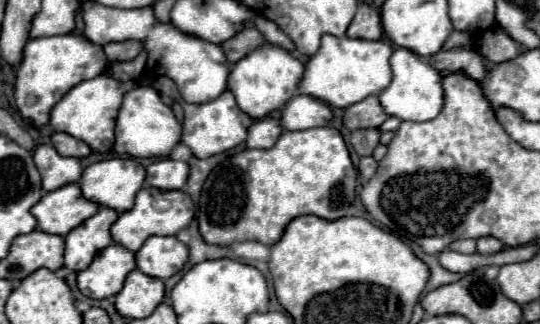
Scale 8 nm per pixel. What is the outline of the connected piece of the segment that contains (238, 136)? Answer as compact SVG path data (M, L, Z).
M159 77L153 87L165 95L169 95L171 99L179 101L183 105L183 111L185 111L185 119L183 119L183 135L181 135L181 143L185 143L195 157L199 159L207 159L211 155L217 155L217 153L223 153L223 151L229 151L233 147L237 147L239 143L245 141L247 137L247 129L249 125L253 123L249 115L245 115L237 103L235 103L235 97L231 91L225 91L223 95L219 95L217 99L209 101L209 103L201 103L201 105L189 105L181 99L175 83L169 79L169 77Z

